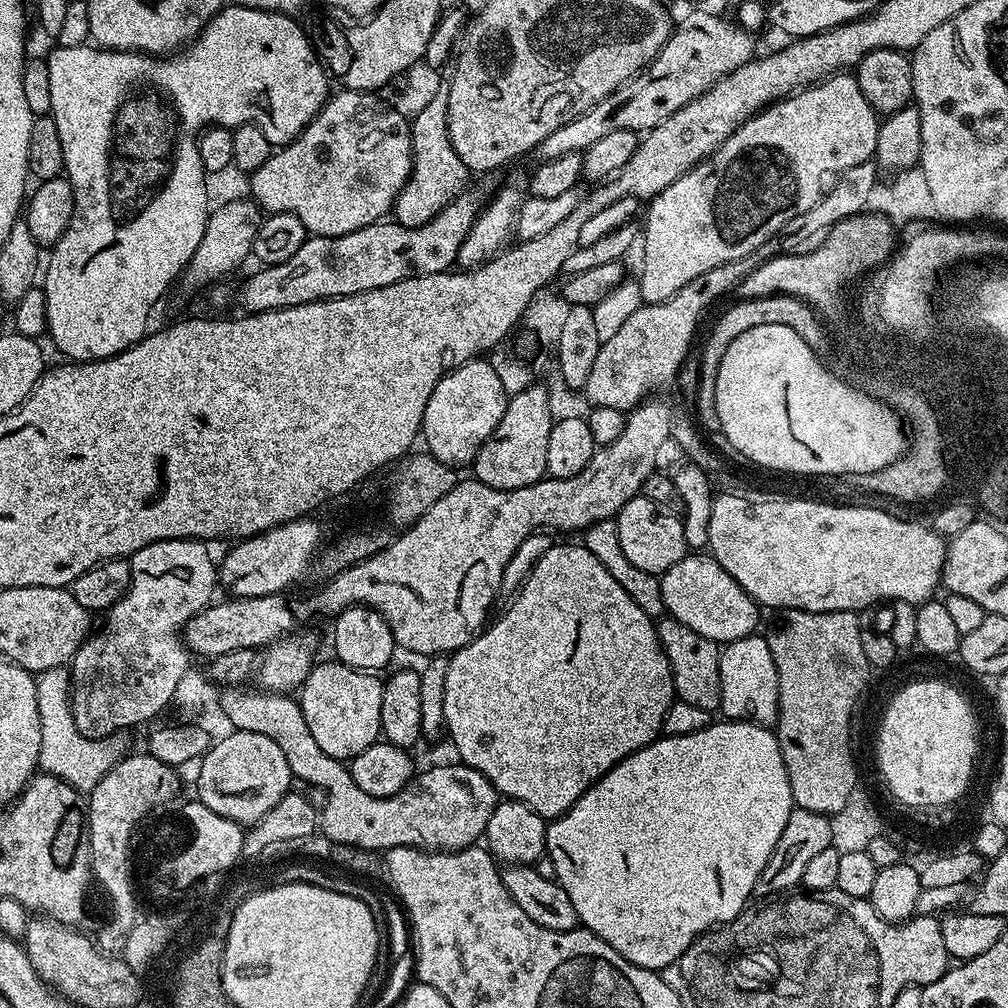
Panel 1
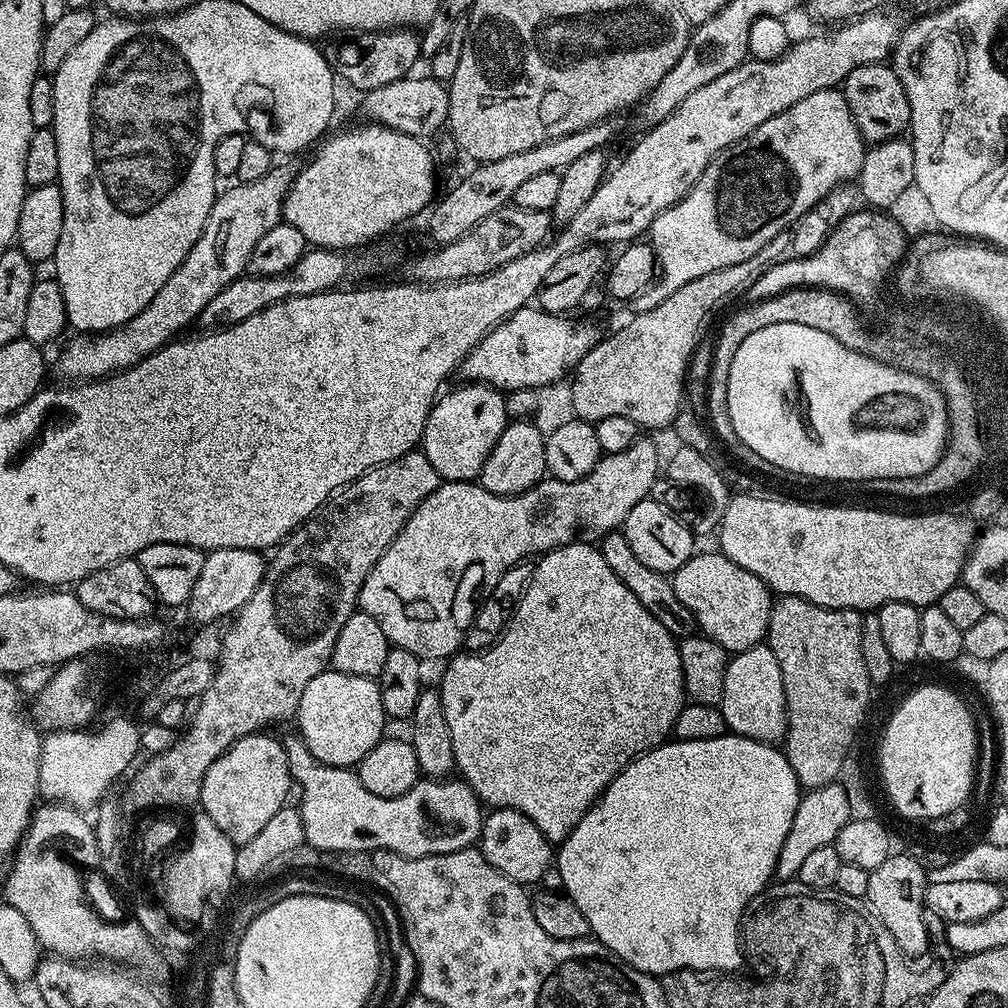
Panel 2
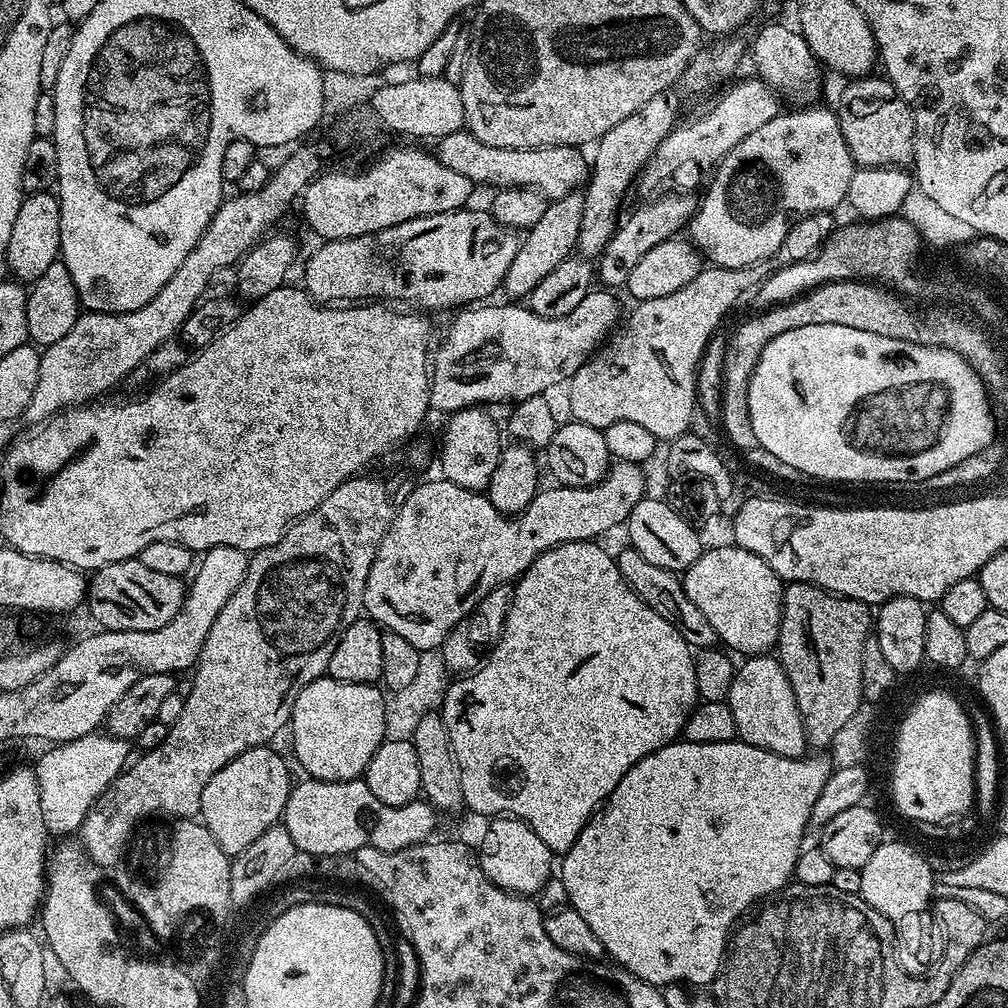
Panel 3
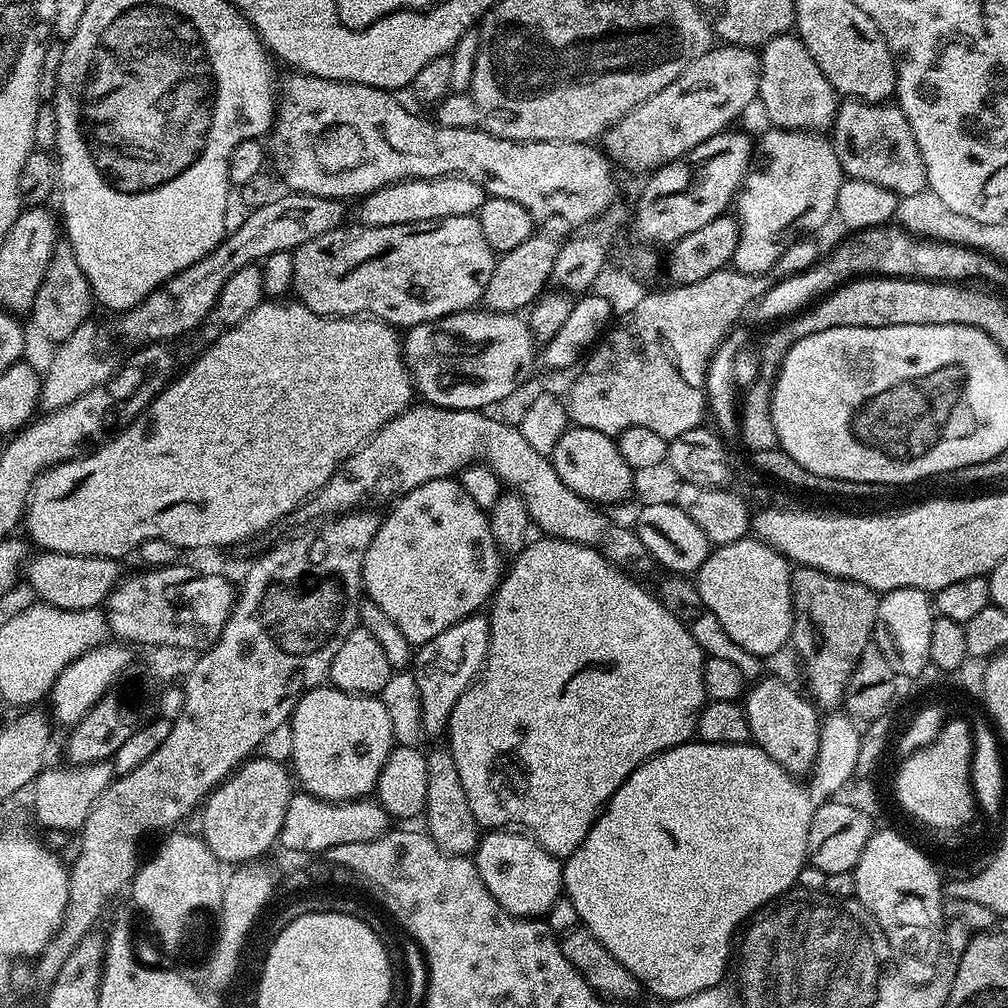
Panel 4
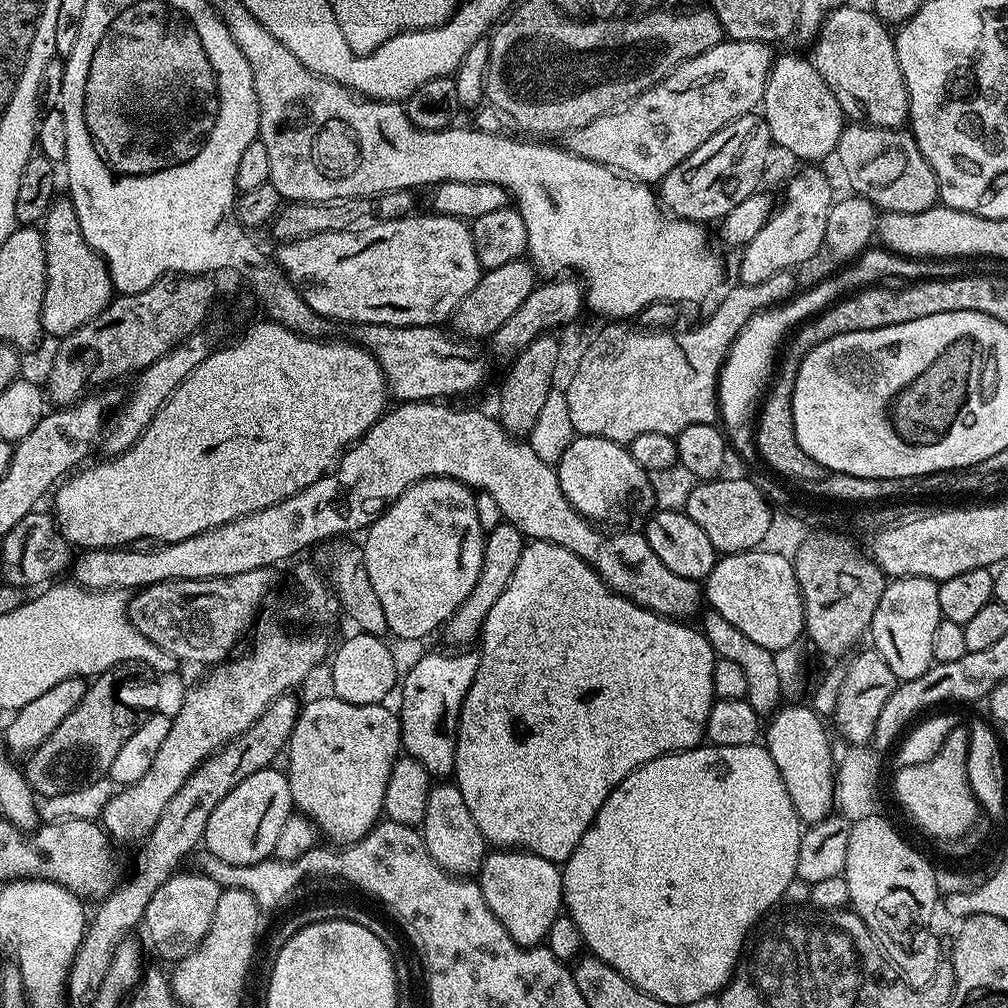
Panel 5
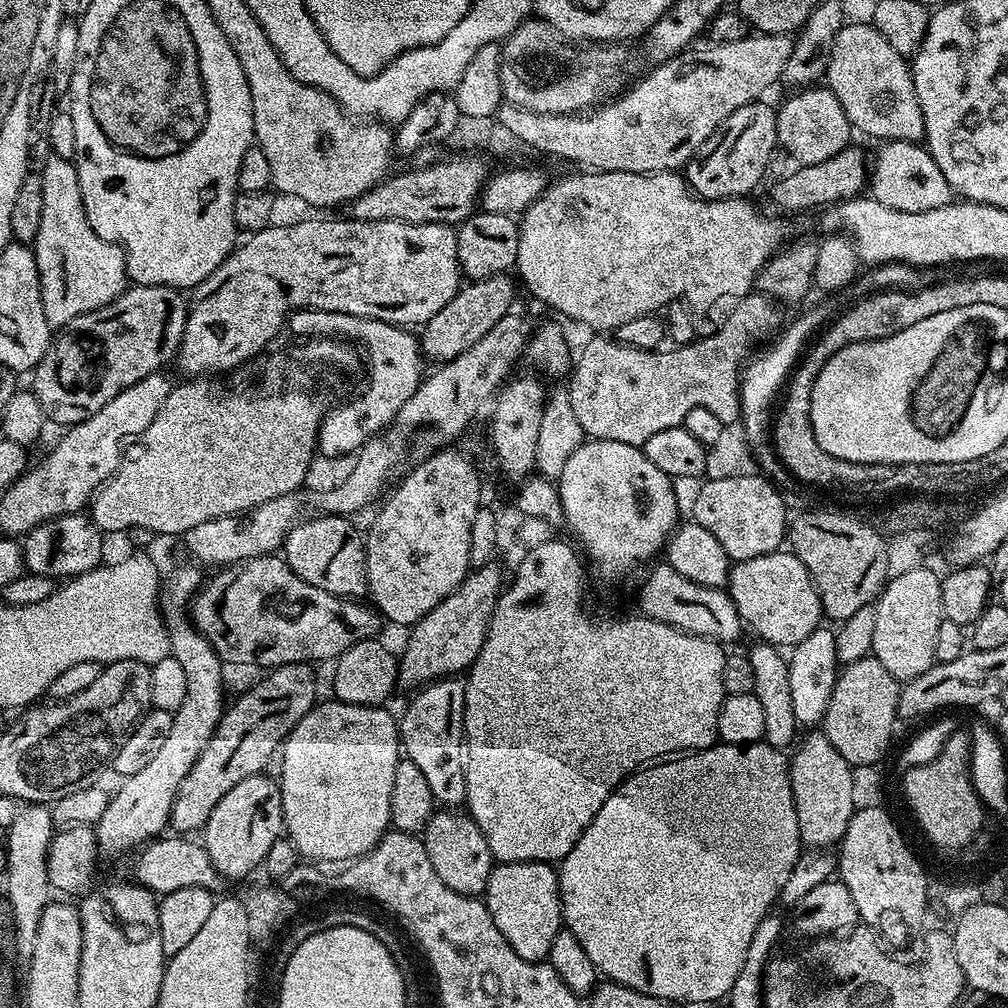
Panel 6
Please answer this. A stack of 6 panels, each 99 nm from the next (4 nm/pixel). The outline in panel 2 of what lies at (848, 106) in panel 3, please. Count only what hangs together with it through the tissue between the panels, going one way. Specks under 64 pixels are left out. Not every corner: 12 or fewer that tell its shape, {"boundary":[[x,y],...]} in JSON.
{"boundary":[[891,63],[850,70],[842,91],[869,145],[903,137],[910,102]]}

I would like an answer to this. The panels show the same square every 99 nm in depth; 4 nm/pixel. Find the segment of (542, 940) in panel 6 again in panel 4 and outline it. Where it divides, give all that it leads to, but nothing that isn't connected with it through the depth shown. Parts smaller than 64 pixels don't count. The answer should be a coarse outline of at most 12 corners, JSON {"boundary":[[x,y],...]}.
{"boundary":[[485,831],[474,859],[511,916],[547,917],[561,861],[523,831]]}

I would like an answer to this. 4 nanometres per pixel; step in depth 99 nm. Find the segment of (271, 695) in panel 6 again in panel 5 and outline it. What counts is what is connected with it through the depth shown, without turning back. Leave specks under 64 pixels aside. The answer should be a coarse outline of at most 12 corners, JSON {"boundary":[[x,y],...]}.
{"boundary":[[280,696],[166,802],[136,873],[95,905],[68,971],[91,1005],[116,945],[203,841],[214,806],[287,749]]}

